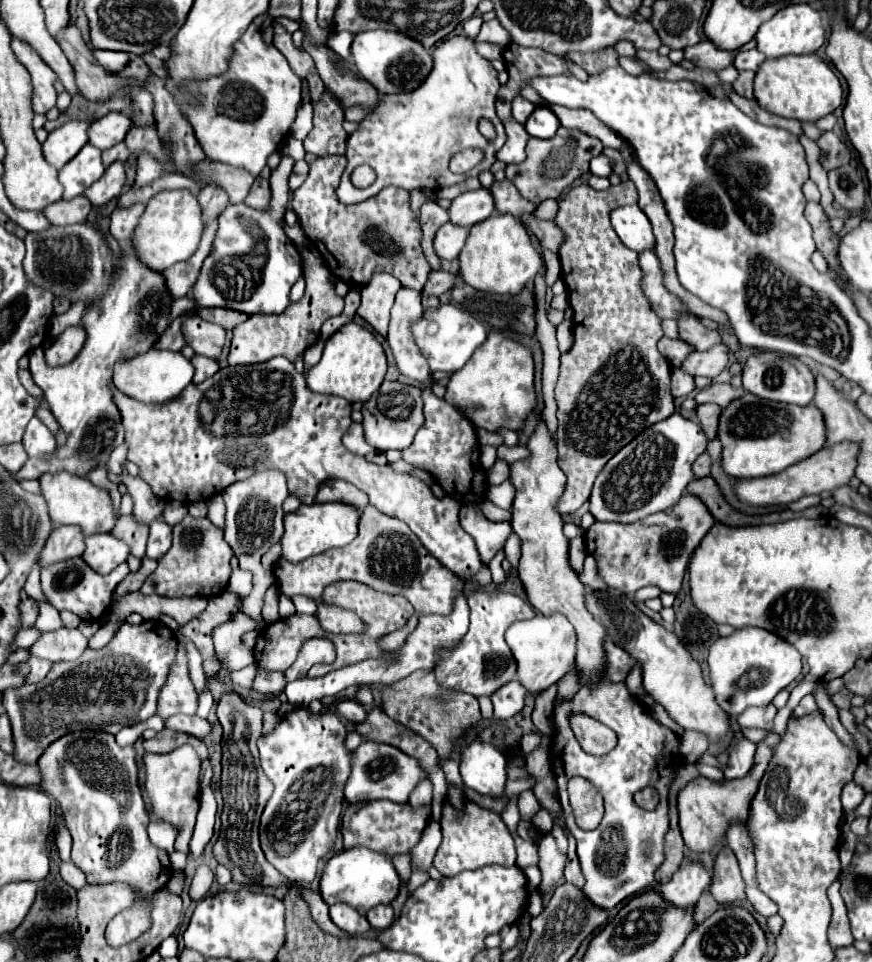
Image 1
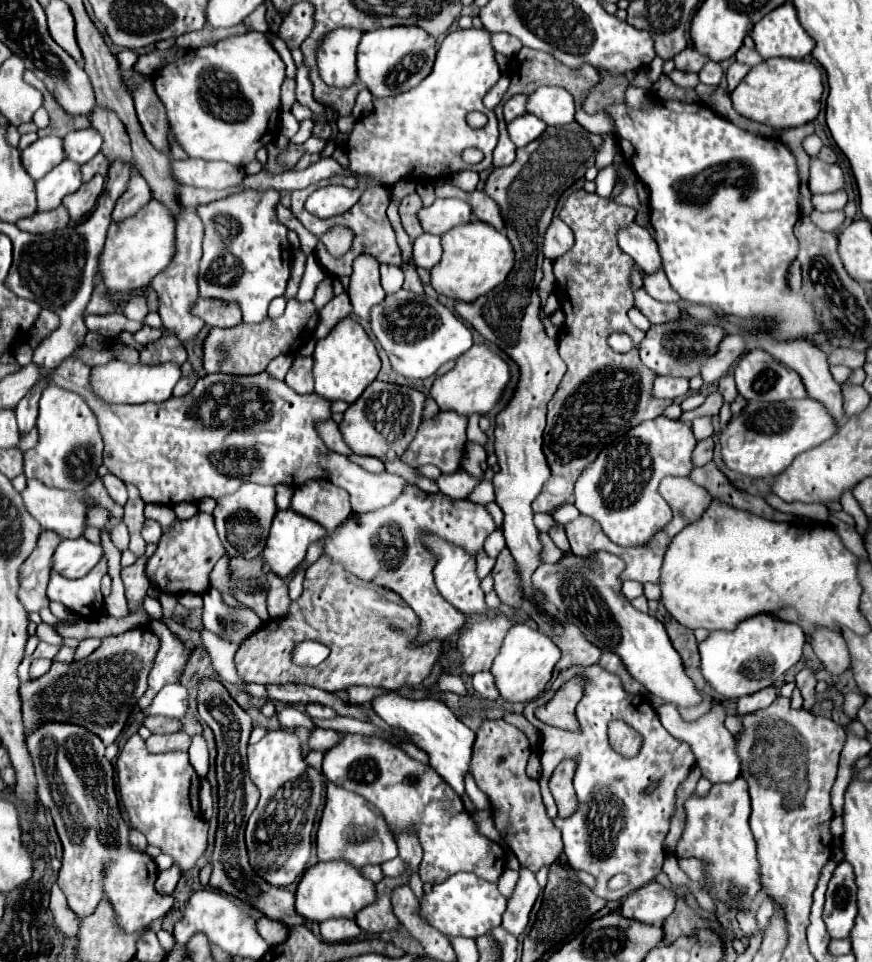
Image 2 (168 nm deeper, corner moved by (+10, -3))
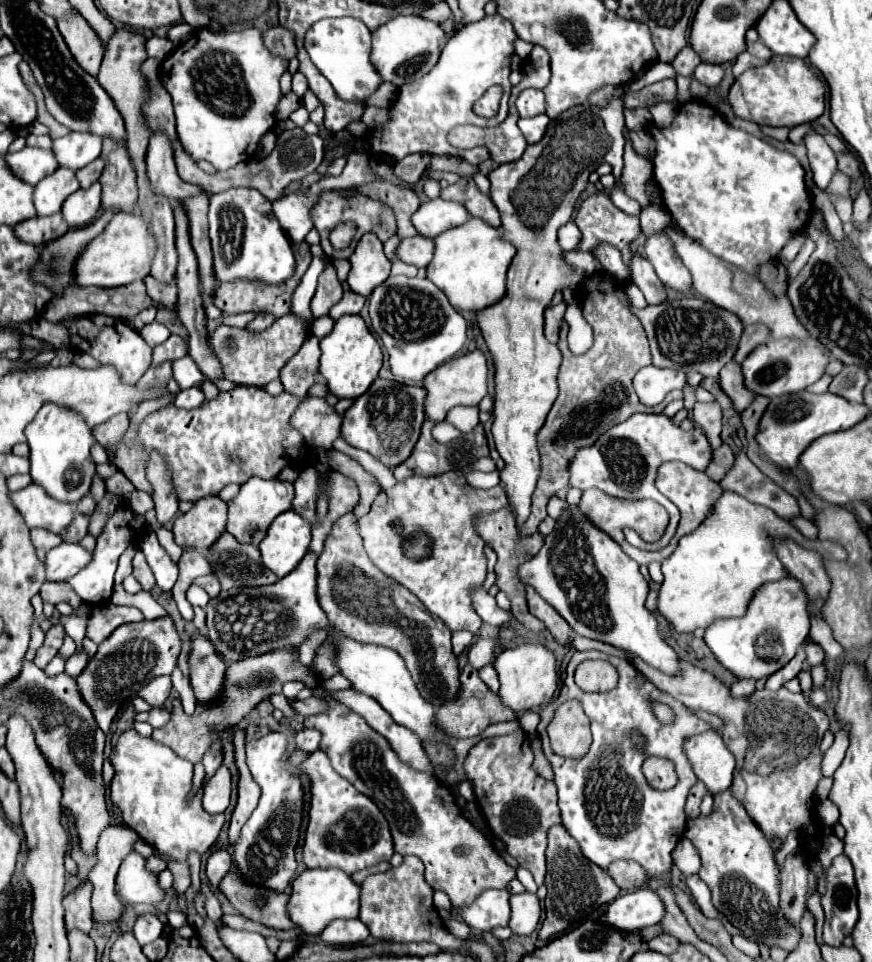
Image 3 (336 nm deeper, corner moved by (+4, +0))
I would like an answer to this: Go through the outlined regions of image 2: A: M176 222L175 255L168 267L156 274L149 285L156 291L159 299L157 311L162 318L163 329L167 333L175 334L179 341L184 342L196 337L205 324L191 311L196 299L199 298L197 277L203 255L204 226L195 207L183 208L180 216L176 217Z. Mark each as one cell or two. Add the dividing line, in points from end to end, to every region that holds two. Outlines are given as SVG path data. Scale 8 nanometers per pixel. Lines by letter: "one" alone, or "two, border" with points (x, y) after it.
A: one

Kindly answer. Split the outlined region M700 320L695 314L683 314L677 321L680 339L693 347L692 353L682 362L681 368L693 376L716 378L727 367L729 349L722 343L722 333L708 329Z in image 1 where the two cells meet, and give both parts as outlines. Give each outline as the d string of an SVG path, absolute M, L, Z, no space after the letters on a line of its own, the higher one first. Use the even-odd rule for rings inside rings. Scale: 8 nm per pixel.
M683 314L677 321L680 339L686 344L690 344L693 350L701 352L723 344L722 333L719 333L718 330L708 329L700 320L695 314Z
M721 344L704 352L692 350L681 364L682 370L693 376L716 378L727 367L729 349Z

